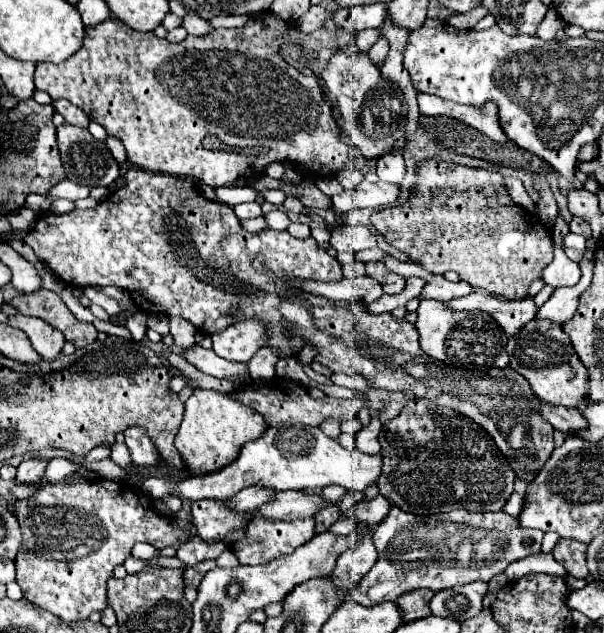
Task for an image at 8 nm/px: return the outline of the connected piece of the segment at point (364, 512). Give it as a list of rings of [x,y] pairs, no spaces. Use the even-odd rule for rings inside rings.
[[[377,496],[373,500],[361,500],[359,504],[355,504],[353,508],[353,514],[357,518],[357,522],[365,522],[365,524],[371,524],[371,526],[377,526],[381,524],[381,520],[387,516],[391,504],[383,498],[383,496]]]

